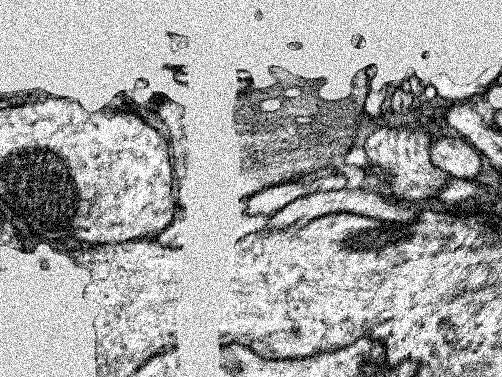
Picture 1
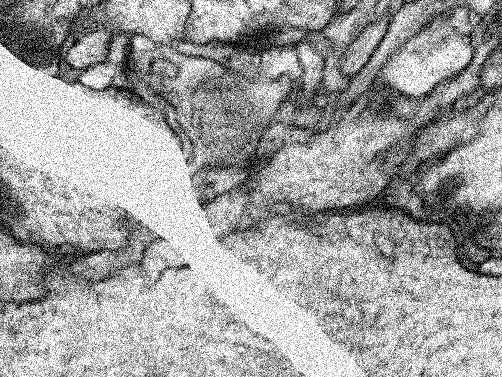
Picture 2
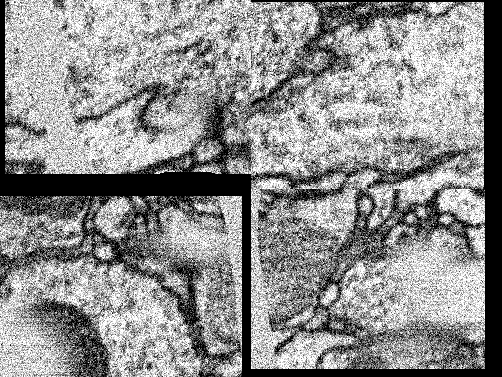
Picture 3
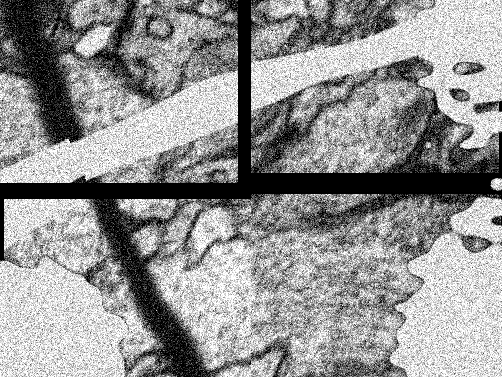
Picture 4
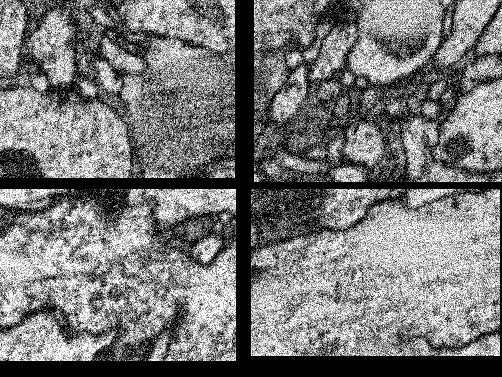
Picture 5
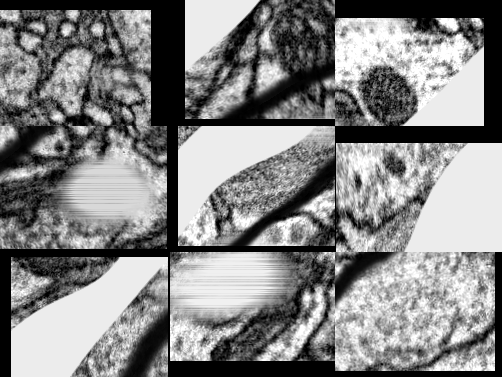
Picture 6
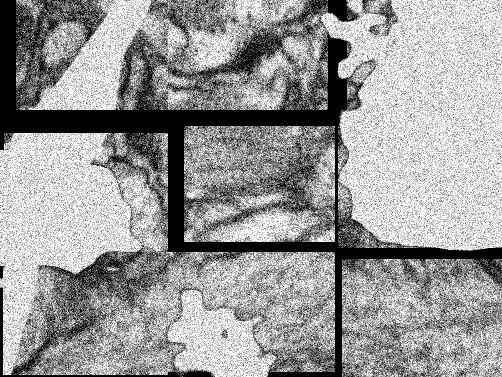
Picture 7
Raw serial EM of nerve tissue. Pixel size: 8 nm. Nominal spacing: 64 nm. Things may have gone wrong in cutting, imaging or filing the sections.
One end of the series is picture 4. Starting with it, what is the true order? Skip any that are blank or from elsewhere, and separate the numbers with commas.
4, 2, 7, 3, 1, 5, 6

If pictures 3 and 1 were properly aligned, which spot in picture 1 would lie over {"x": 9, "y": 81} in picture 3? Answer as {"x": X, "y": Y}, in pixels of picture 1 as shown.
{"x": 248, "y": 308}

